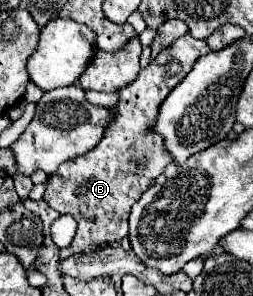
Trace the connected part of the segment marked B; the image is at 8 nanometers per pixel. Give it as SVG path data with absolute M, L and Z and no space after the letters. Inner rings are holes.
M189 33L179 37L139 73L133 85L127 85L119 91L121 101L117 107L113 107L115 117L105 129L105 137L99 141L99 145L89 153L67 161L49 177L43 199L49 207L57 209L59 213L71 213L77 221L75 237L69 247L60 249L60 260L73 253L93 249L95 245L121 241L127 237L131 205L139 201L153 179L164 173L167 165L173 161L161 137L157 137L149 127L157 119L159 105L165 101L165 97L193 69L195 61L207 53L211 53L211 49L205 39L195 39ZM137 157L145 161L145 169L137 169Z

